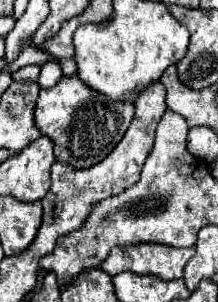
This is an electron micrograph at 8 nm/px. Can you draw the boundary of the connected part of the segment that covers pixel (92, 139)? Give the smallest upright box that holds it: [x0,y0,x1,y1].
[35,76,135,168]

